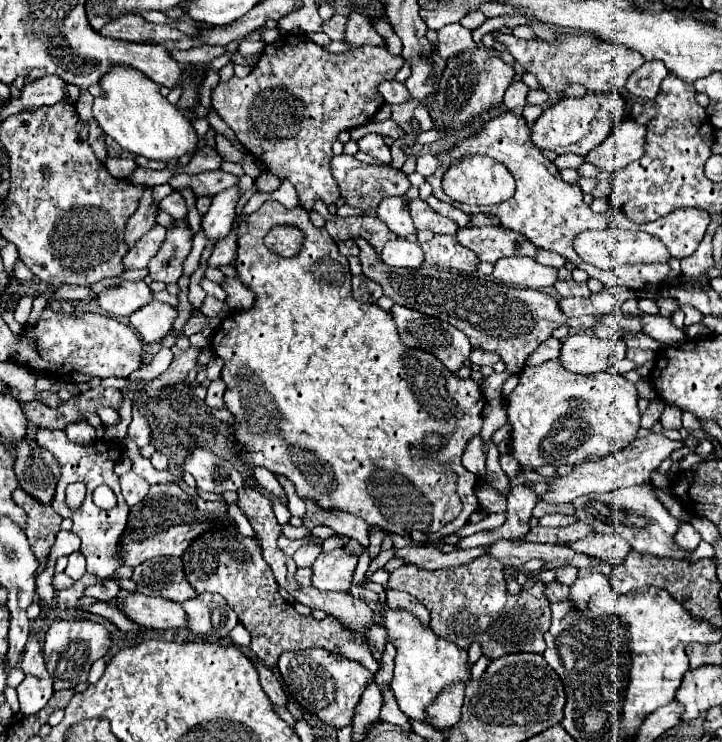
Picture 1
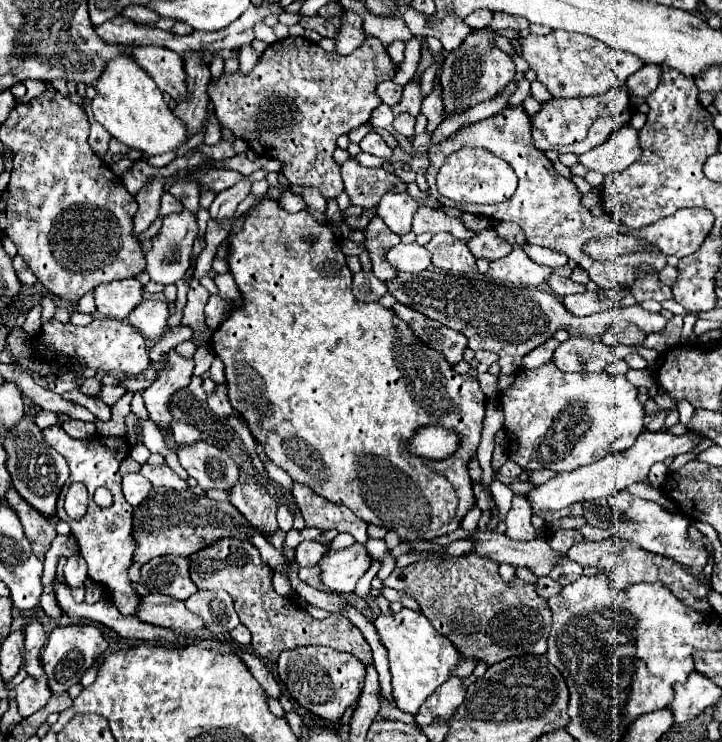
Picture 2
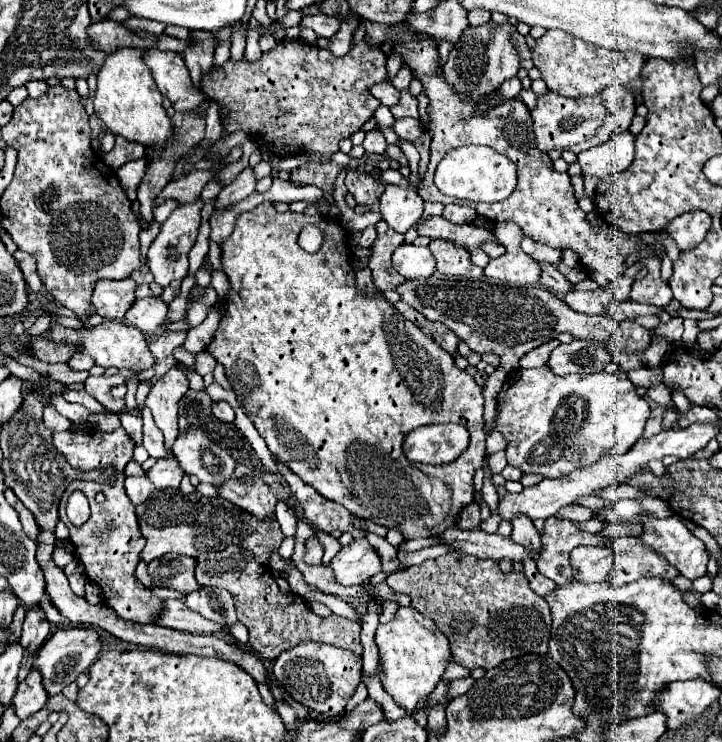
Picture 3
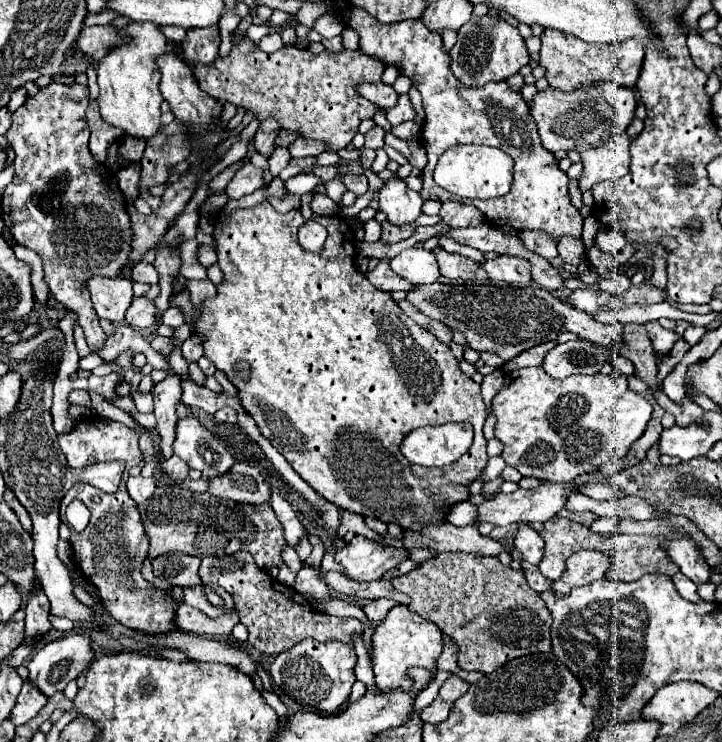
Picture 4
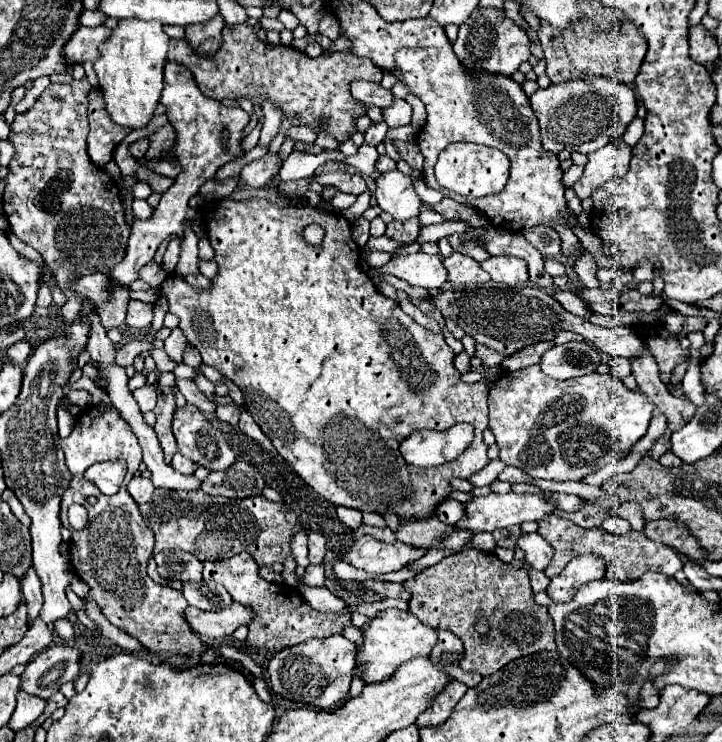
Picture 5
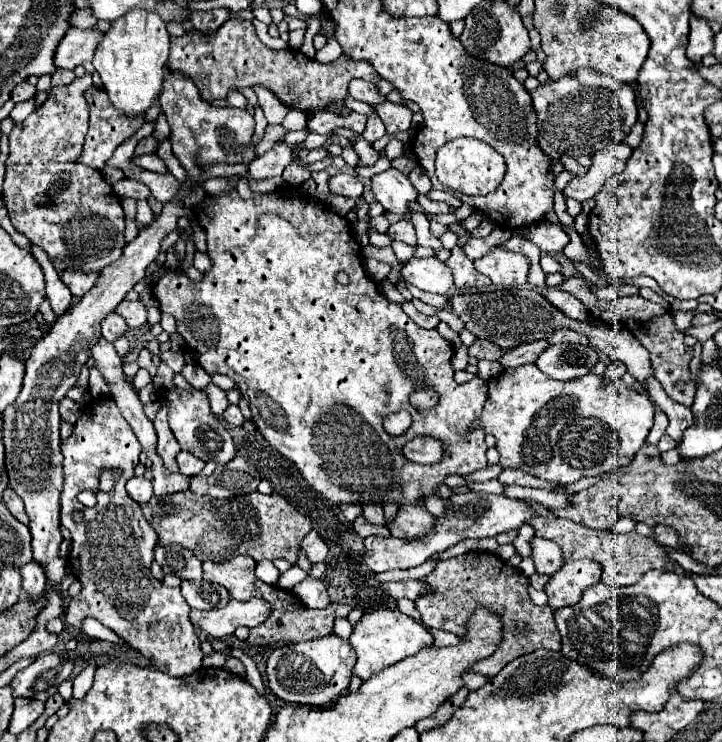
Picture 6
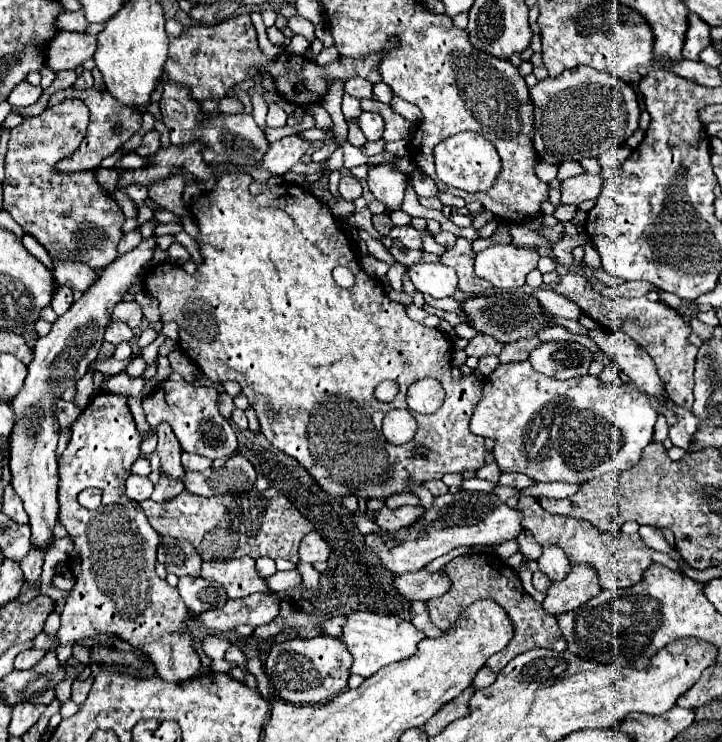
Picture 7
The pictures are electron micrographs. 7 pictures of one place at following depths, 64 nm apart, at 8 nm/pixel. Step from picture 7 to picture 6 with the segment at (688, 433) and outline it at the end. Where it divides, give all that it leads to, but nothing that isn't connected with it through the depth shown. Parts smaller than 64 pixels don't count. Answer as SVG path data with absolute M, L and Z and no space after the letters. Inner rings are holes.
M650 374L646 378L646 384L642 386L644 392L648 392L650 400L670 418L670 424L668 424L668 434L678 440L680 438L680 432L686 428L686 426L691 426L694 422L694 417L692 410L680 402L674 402L662 388L662 384L656 380L654 374Z

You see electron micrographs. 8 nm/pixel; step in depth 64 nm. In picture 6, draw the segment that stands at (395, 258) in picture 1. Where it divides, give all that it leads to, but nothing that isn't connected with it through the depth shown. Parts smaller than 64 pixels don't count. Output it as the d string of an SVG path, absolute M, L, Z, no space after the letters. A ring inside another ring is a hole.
M436 256L410 258L402 262L400 274L412 286L426 292L434 292L434 294L446 294L454 286L452 270L444 262L440 262ZM366 260L364 262L366 274L374 280L374 282L382 282L386 280L386 276L392 272L392 266L386 262L378 262L378 260Z

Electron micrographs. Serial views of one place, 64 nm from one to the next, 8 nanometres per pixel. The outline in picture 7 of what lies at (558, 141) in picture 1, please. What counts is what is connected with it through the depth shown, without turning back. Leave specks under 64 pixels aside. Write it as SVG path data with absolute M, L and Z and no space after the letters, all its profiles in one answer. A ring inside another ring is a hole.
M588 66L562 72L558 78L540 80L534 88L530 88L530 100L534 104L534 148L540 160L548 164L562 164L564 160L598 158L600 152L624 144L638 128L640 108L636 102L638 98L634 88L616 76L608 76Z

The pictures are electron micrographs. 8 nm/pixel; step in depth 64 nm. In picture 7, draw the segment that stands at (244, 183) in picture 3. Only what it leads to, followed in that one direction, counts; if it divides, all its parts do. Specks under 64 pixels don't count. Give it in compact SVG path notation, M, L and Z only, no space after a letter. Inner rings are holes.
M286 136L270 146L270 150L262 156L262 160L256 164L256 168L266 170L274 176L286 174L294 164L300 162L304 152L308 150L308 142L298 136Z

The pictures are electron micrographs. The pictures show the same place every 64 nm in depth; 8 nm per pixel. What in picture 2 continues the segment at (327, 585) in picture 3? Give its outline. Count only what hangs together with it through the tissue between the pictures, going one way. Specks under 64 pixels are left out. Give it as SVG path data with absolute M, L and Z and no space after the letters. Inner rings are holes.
M314 566L314 568L302 568L302 570L298 572L298 578L300 578L302 582L306 582L306 584L314 586L314 588L328 590L328 588L324 588L324 586L320 584L320 580L318 580L318 574L320 574L320 568L318 568L318 566Z

